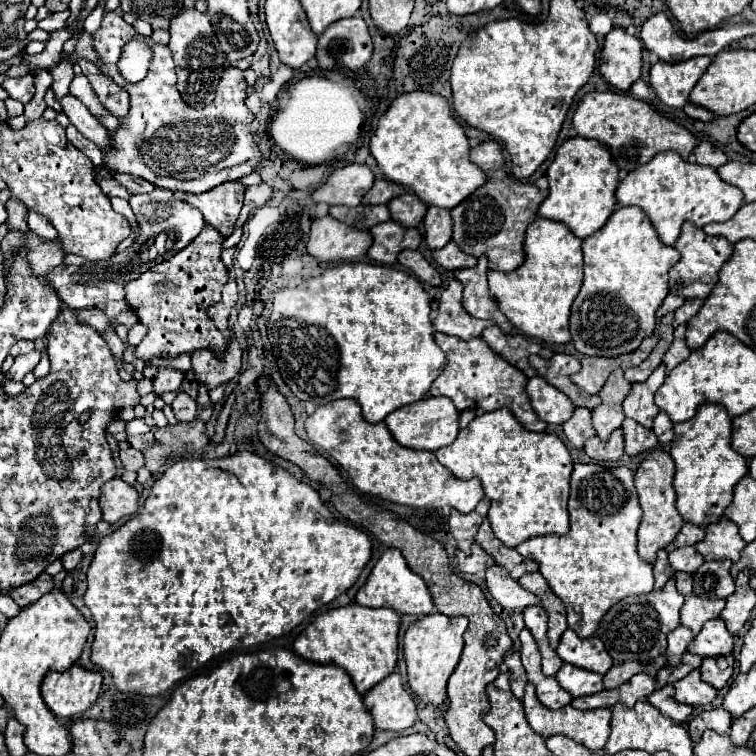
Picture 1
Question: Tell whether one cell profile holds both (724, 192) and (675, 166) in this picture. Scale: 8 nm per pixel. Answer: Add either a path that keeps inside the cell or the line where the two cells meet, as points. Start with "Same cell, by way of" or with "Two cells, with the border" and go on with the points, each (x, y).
Same cell, by way of (681, 187)

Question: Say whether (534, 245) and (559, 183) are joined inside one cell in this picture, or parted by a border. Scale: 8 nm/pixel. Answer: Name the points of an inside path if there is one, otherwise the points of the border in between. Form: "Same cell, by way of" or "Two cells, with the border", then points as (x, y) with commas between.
Two cells, with the border (537, 216), (565, 223), (572, 230), (572, 233), (576, 235), (576, 237), (580, 237), (580, 239), (583, 240)

